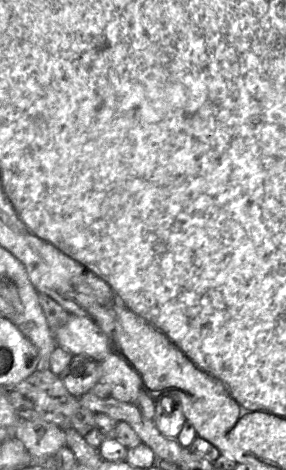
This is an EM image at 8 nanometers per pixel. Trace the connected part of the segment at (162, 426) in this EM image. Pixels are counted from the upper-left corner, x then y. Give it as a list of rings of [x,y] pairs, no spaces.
[[[161,396],[155,400],[153,422],[159,432],[170,439],[176,439],[186,421],[181,403],[171,396]]]

